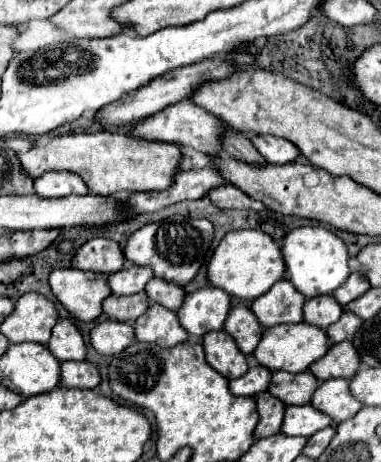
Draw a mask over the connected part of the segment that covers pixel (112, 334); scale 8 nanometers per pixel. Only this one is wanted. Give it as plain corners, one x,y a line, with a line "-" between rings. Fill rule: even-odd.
107,320
91,330
91,344
99,354
121,354
125,346
135,344
135,332
131,324

